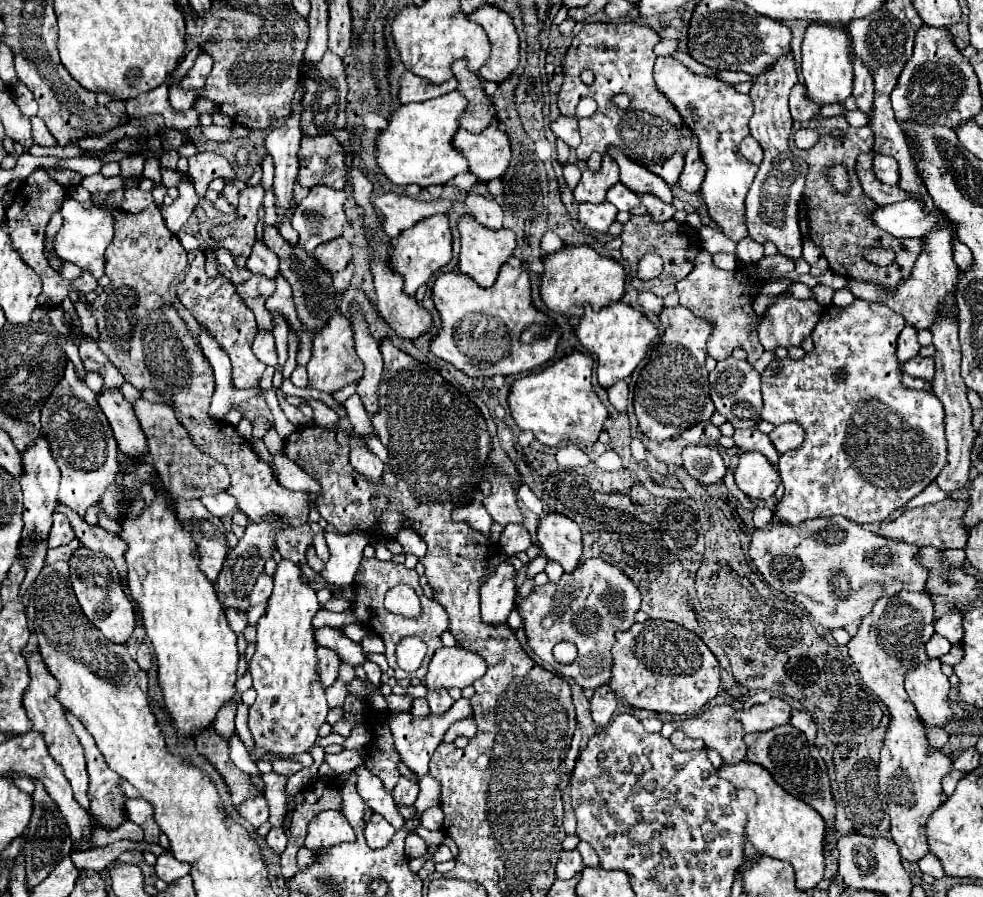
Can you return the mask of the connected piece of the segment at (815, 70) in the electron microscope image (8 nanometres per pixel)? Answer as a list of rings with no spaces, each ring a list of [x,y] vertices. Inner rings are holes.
[[[810,24],[802,44],[802,76],[806,84],[806,98],[818,106],[844,104],[852,94],[852,38],[844,30],[832,26]]]

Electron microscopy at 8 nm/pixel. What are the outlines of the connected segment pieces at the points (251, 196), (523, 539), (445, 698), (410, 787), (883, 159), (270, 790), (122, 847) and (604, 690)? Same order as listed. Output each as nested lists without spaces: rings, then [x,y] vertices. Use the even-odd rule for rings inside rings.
[[[252,186],[244,188],[240,192],[240,202],[236,208],[236,218],[226,224],[216,224],[210,230],[210,236],[218,240],[220,246],[224,246],[238,268],[246,266],[248,254],[256,242],[256,222],[258,222],[258,208],[262,206],[264,198],[264,188],[262,186]]]
[[[508,524],[506,530],[502,530],[502,538],[500,538],[500,552],[506,556],[518,554],[518,552],[526,552],[532,546],[532,538],[528,534],[528,530],[522,524]]]
[[[430,690],[430,692],[426,694],[426,700],[430,702],[430,710],[432,710],[432,714],[436,714],[436,716],[444,714],[444,712],[450,710],[452,704],[454,704],[454,700],[450,698],[450,694],[448,694],[446,690]]]
[[[402,778],[396,784],[396,788],[392,792],[392,798],[394,798],[394,804],[398,804],[398,806],[412,806],[418,798],[418,784],[414,780]]]
[[[876,154],[874,156],[874,174],[880,182],[884,184],[898,184],[900,180],[900,172],[898,172],[898,166],[896,166],[896,160],[890,158],[890,156],[882,156],[882,154]]]
[[[276,772],[260,774],[260,776],[266,782],[264,798],[268,800],[268,808],[270,808],[268,822],[272,826],[282,826],[284,824],[284,814],[288,812],[288,808],[286,808],[286,794],[284,794],[286,778],[280,776],[280,774],[276,774]]]
[[[118,840],[118,842],[112,842],[108,846],[98,846],[98,848],[92,848],[92,850],[86,850],[86,852],[72,852],[70,858],[74,862],[76,868],[80,870],[104,870],[112,860],[116,860],[120,854],[124,854],[126,850],[130,850],[130,842],[128,840]]]
[[[600,686],[596,688],[592,700],[590,700],[590,712],[592,712],[592,720],[596,722],[596,726],[604,728],[610,724],[610,718],[616,710],[616,696],[612,694],[610,686]]]

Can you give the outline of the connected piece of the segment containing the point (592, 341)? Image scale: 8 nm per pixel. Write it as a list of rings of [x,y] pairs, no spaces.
[[[612,302],[608,308],[602,308],[600,312],[594,312],[590,306],[584,308],[584,316],[580,318],[580,324],[576,328],[576,338],[580,344],[598,358],[596,366],[596,378],[602,388],[610,388],[618,380],[628,378],[640,360],[648,352],[648,344],[658,336],[656,326],[636,308],[622,304],[622,302]]]

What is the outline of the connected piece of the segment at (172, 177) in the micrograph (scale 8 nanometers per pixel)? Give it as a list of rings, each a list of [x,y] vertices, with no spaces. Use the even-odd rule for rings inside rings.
[[[161,166],[161,176],[162,176],[162,183],[167,187],[177,186],[180,183],[180,180],[184,178],[188,178],[188,176],[182,176],[176,171],[167,170],[163,166]]]

